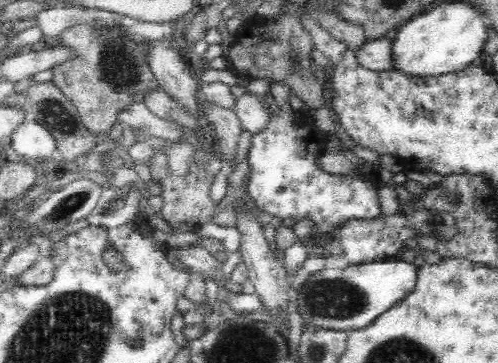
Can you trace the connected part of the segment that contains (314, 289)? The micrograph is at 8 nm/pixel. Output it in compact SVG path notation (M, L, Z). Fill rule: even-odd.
M389 258L349 265L344 269L322 268L307 279L304 287L292 297L307 323L331 330L359 330L409 297L417 288L419 272L415 263Z

